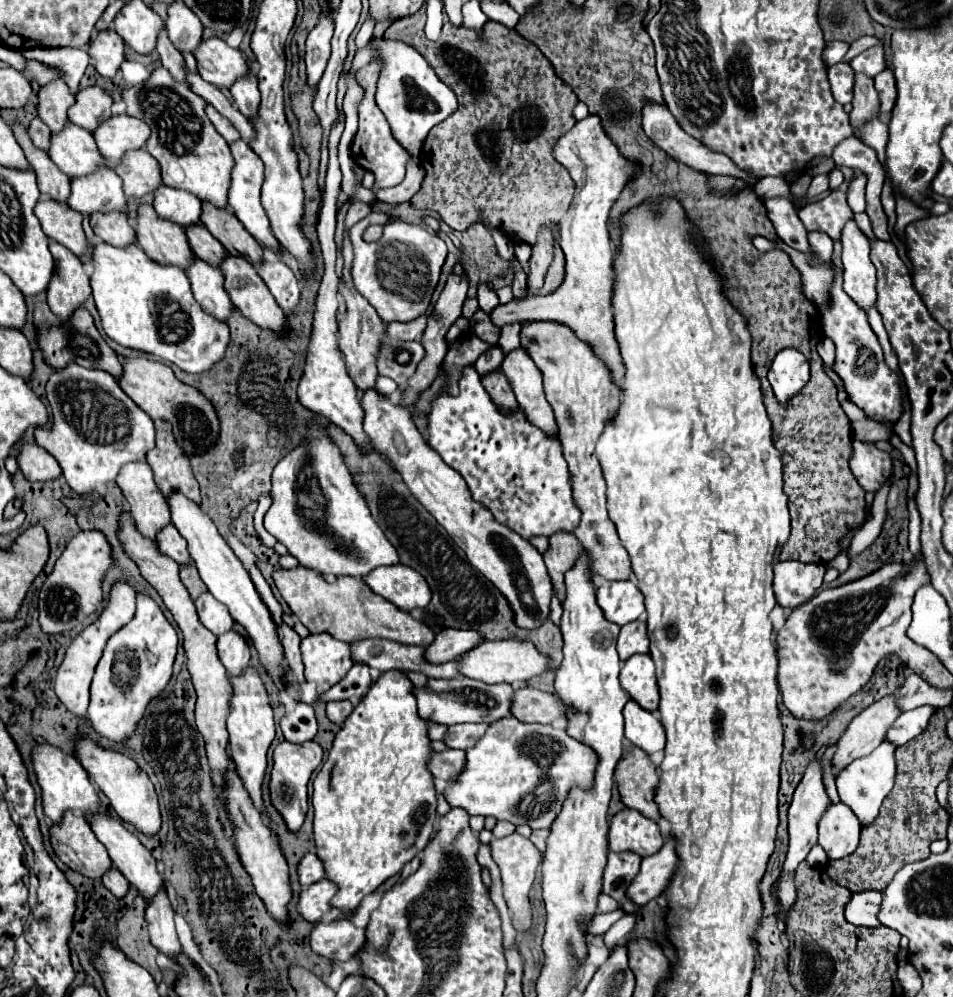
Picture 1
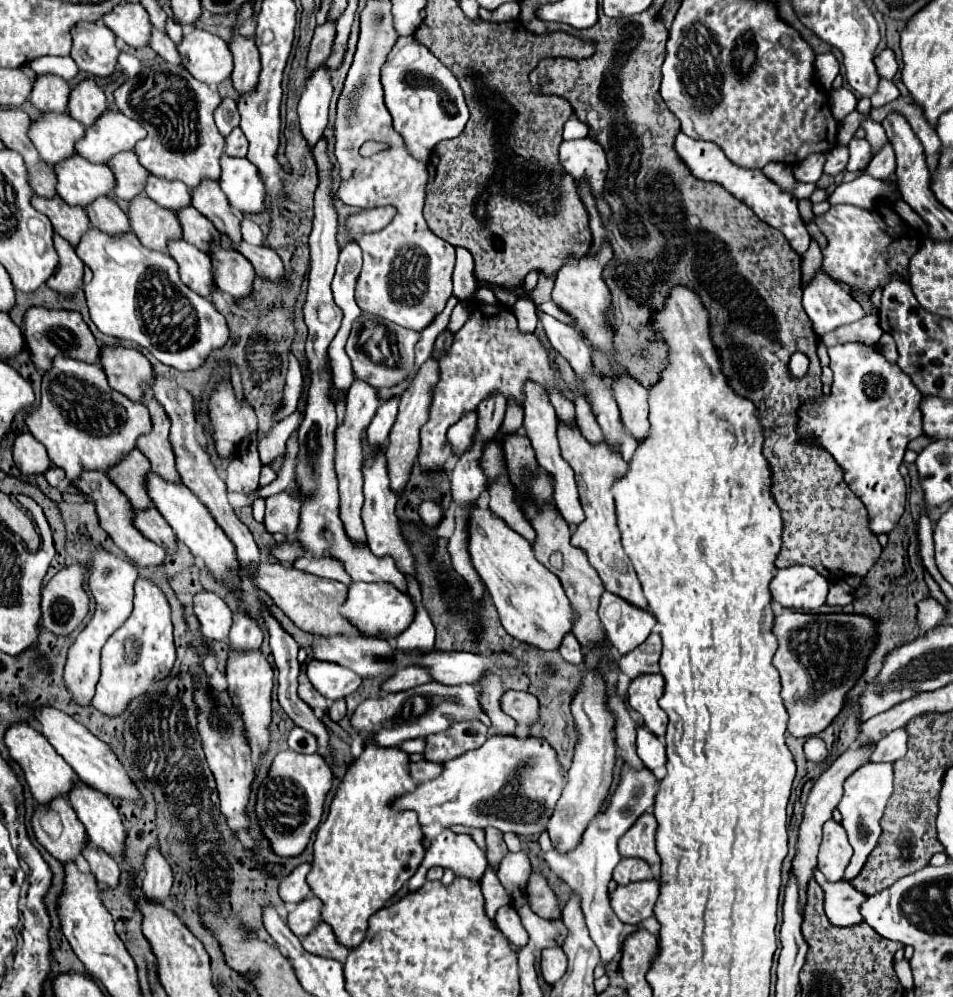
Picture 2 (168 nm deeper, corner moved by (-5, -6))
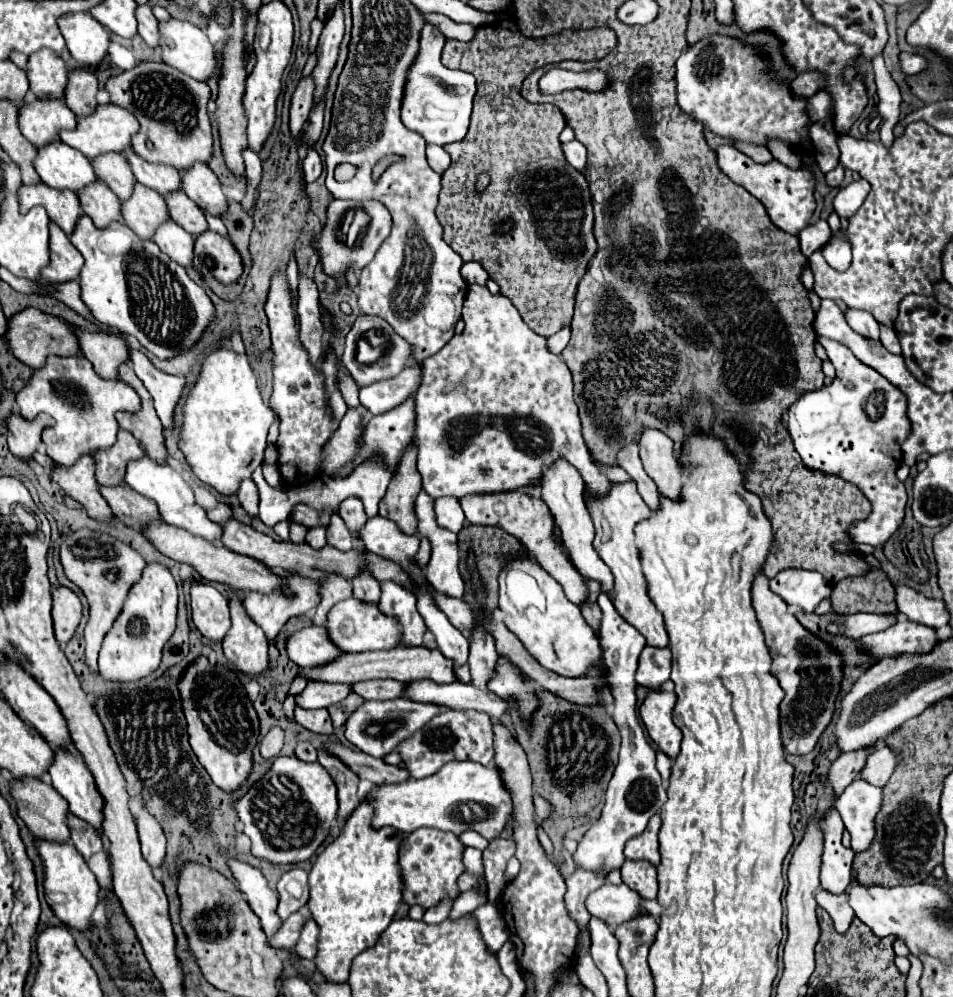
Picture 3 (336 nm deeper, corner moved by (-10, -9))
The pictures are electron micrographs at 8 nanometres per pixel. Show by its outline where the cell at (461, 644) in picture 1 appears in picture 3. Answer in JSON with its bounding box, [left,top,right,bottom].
[352,680,406,700]

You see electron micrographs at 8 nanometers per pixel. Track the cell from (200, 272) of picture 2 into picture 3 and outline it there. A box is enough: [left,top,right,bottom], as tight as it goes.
[152,220,194,266]

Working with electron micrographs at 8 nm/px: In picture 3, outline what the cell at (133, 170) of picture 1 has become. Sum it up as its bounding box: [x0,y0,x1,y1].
[92,154,134,200]

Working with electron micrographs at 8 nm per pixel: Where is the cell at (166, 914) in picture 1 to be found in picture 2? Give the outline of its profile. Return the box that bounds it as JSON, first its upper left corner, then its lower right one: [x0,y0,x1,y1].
[141,849,173,905]

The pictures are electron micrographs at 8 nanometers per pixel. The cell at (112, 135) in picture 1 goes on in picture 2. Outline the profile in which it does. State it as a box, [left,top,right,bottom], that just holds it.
[77,109,145,163]

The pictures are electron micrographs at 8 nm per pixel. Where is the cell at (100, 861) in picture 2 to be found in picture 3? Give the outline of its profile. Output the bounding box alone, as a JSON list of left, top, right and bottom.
[68,814,102,858]

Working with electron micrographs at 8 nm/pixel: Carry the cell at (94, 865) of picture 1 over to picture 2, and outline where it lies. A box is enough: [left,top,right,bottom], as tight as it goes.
[33,799,89,865]

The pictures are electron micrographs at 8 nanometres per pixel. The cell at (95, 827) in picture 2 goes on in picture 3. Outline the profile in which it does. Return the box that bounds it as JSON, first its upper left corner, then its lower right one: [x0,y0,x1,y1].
[48,748,102,830]

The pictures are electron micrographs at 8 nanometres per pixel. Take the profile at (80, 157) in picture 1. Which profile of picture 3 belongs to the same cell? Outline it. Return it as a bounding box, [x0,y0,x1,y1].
[18,100,76,146]

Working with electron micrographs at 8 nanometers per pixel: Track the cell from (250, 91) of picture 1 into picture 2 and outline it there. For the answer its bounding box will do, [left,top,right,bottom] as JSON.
[229,23,261,95]

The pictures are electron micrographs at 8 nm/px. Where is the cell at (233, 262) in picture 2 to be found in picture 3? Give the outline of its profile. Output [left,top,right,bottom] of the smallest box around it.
[192,230,242,284]

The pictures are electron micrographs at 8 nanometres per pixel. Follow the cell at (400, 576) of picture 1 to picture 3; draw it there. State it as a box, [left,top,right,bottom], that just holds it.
[326,598,398,652]

